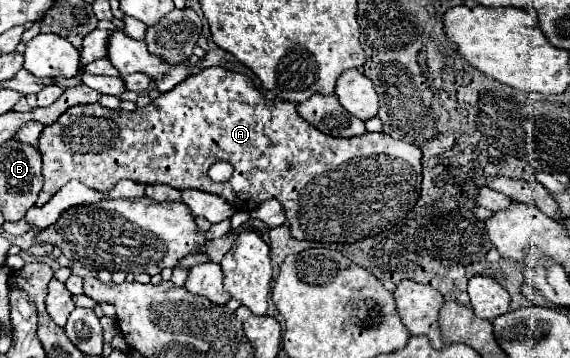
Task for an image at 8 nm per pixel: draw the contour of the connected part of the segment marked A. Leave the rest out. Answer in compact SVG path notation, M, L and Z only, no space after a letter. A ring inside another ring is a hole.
M208 67L196 75L190 75L172 91L162 93L146 109L132 113L120 109L106 109L100 103L74 105L58 117L58 121L44 127L38 149L42 153L44 187L38 195L36 207L46 201L70 179L84 183L86 187L108 193L118 181L132 179L136 183L164 183L176 189L200 189L224 197L236 211L250 213L262 201L278 199L290 221L294 239L320 241L320 243L348 243L348 163L352 159L392 159L396 171L422 163L422 151L416 145L396 141L386 133L364 133L360 137L330 137L312 127L296 111L294 103L282 99L268 99L254 83L242 75L222 67ZM216 161L228 161L234 173L224 183L214 183L208 177L208 169Z

